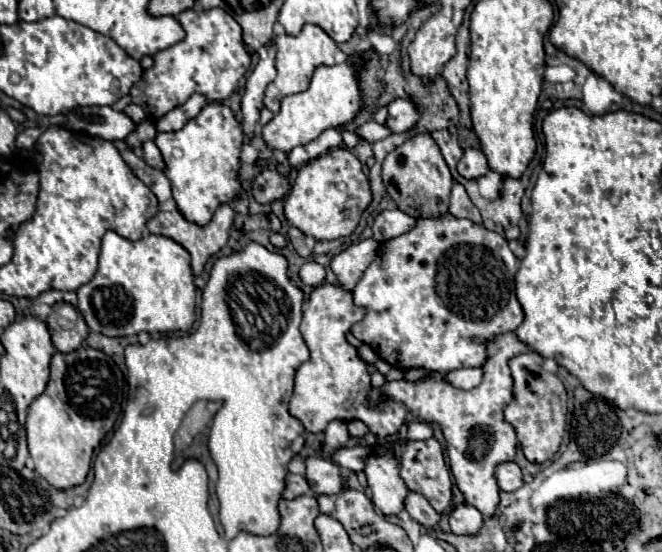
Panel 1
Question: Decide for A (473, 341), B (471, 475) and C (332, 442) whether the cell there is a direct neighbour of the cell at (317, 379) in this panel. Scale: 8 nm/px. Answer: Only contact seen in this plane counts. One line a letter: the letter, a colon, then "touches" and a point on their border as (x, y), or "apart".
A: touches (359, 306)
B: touches (385, 399)
C: touches (332, 420)

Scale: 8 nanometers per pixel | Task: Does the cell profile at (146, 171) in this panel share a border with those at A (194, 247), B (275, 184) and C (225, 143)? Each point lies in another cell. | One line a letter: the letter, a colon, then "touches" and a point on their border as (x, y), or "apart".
A: touches (167, 211)
B: apart
C: touches (171, 188)

